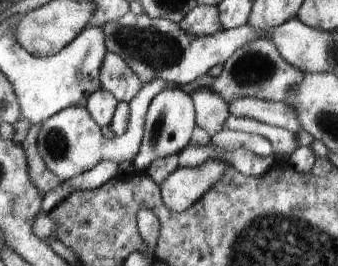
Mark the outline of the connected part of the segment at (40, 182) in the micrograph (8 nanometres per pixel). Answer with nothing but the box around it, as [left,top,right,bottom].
[19,124,63,195]

